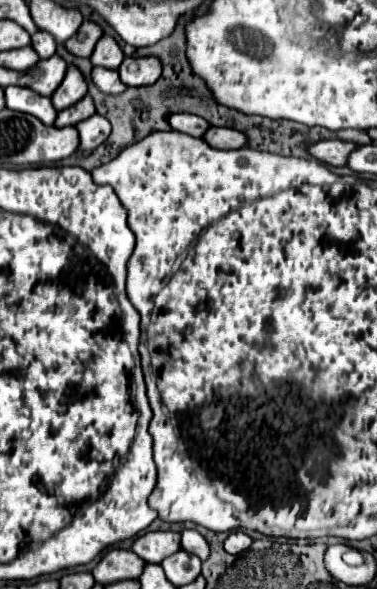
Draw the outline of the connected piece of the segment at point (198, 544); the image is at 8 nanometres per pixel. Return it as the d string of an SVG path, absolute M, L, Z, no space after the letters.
M182 530L182 548L190 554L196 554L200 560L206 560L210 554L210 546L196 530Z

